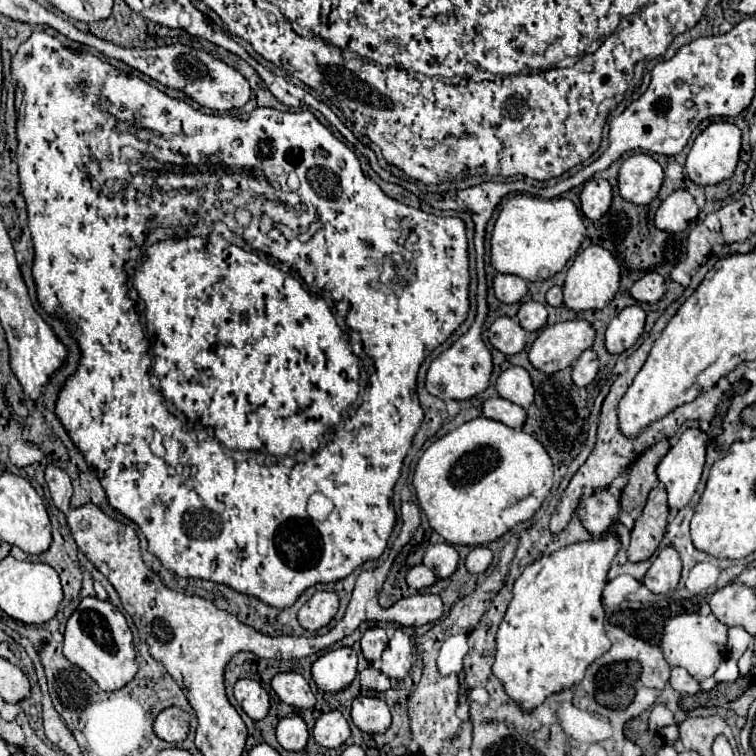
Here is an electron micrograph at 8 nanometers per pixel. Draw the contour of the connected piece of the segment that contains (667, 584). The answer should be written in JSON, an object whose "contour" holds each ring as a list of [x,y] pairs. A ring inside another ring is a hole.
{"contour":[[[664,547],[654,559],[648,573],[644,575],[642,583],[652,593],[668,593],[676,589],[680,581],[680,571],[682,571],[682,561],[678,551],[674,547]]]}

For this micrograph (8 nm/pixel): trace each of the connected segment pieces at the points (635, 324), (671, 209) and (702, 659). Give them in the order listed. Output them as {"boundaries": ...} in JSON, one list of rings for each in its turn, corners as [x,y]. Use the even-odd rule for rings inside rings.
{"boundaries":[[[[638,305],[622,309],[606,329],[606,351],[618,355],[630,349],[644,331],[644,319],[646,313]]],[[[678,189],[658,207],[654,215],[654,223],[662,231],[684,231],[688,229],[698,217],[696,199],[686,191]]],[[[684,613],[672,617],[664,625],[662,635],[662,653],[668,665],[684,667],[696,681],[704,681],[706,677],[712,677],[718,665],[728,657],[728,627],[722,627],[714,615],[698,615],[698,613]]]]}

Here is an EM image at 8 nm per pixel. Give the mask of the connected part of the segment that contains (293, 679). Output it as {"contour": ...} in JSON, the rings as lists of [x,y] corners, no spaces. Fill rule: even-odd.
{"contour":[[[296,671],[278,673],[276,677],[272,677],[270,685],[272,685],[274,693],[280,697],[280,701],[284,701],[286,705],[292,705],[296,709],[310,709],[316,703],[308,681]]]}

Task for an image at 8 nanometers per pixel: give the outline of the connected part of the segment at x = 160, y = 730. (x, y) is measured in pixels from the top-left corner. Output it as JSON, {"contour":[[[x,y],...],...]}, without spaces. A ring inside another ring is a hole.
{"contour":[[[168,707],[156,717],[154,733],[168,743],[180,743],[188,735],[188,721],[190,715],[186,711],[182,711],[180,707]]]}

